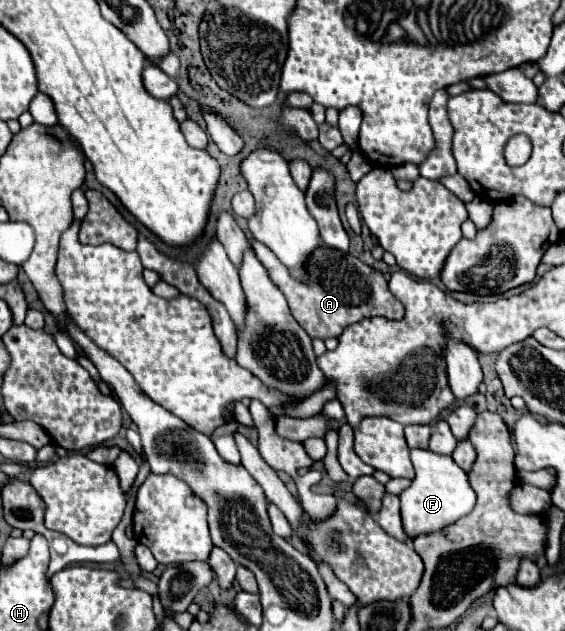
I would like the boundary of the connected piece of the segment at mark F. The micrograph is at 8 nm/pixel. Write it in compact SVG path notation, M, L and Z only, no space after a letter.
M411 449L411 461L415 467L415 479L399 495L403 525L411 537L439 531L475 507L475 493L467 473L449 455L437 455L429 449Z

